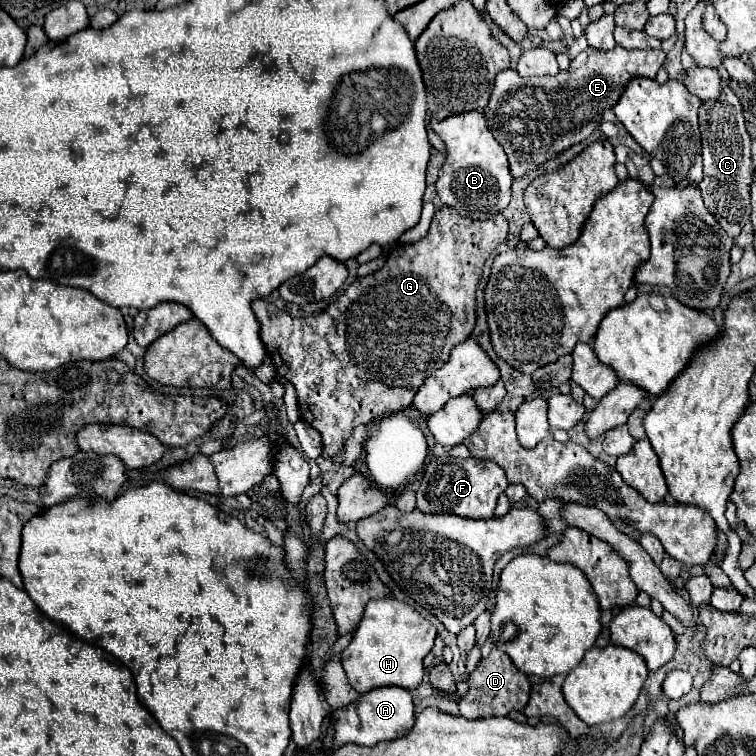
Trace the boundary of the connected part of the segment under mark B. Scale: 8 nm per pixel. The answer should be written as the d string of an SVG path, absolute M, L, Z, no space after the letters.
M466 111L448 117L446 121L432 121L432 129L448 147L448 157L438 173L436 191L440 201L462 213L462 217L486 221L508 207L512 175L508 157L502 145L490 133L486 115L482 111Z

